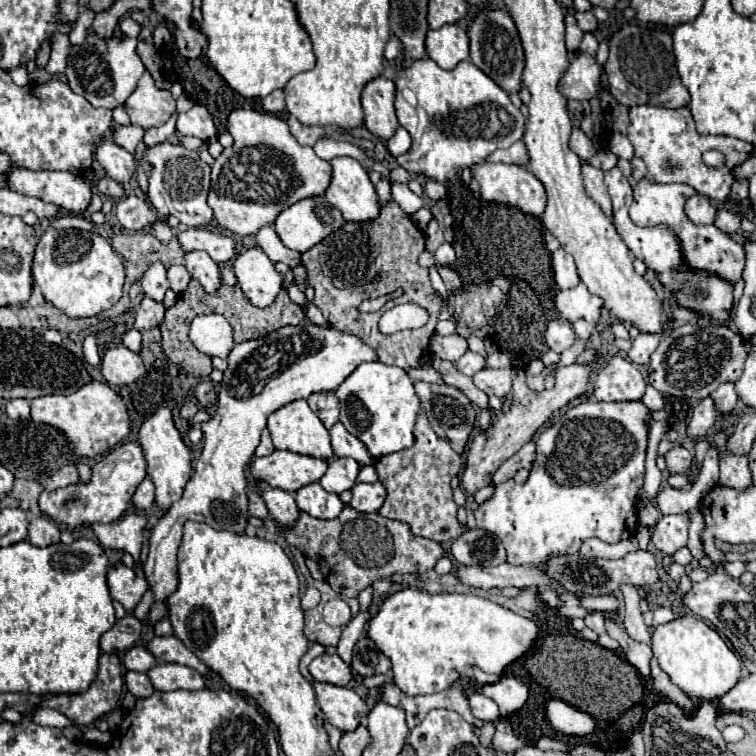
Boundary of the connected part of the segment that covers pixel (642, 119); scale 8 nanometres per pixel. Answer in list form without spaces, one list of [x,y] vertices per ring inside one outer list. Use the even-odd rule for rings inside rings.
[[[639,105],[629,113],[631,125],[627,137],[635,149],[635,155],[647,165],[647,179],[655,183],[685,183],[697,189],[699,195],[705,195],[713,201],[723,201],[731,193],[735,177],[731,171],[739,167],[751,155],[751,143],[727,137],[727,135],[699,135],[689,107],[681,109],[663,109],[655,105]],[[709,149],[721,149],[725,153],[723,169],[709,169],[703,165],[701,155]]]

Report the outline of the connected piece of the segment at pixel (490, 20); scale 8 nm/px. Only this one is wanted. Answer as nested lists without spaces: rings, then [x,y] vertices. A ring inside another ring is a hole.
[[[479,9],[475,11],[475,17],[467,29],[469,33],[469,59],[473,65],[477,65],[487,77],[491,77],[503,91],[517,93],[521,91],[521,75],[525,67],[525,55],[521,47],[519,33],[515,29],[515,23],[505,9]]]

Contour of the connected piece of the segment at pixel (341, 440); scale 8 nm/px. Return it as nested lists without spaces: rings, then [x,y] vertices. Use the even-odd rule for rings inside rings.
[[[335,423],[329,429],[329,435],[337,457],[353,457],[359,465],[373,465],[375,459],[371,457],[367,447],[357,437],[353,437],[341,423]]]

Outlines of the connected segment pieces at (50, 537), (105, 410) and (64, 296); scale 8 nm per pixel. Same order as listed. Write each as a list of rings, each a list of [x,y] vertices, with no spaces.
[[[33,517],[29,525],[29,543],[35,547],[59,543],[59,527],[47,517]]]
[[[89,381],[71,395],[47,395],[31,401],[31,419],[65,433],[69,447],[81,457],[97,457],[115,447],[129,433],[129,415],[123,399],[107,385]]]
[[[47,229],[37,243],[33,279],[43,297],[69,317],[93,317],[121,299],[125,265],[107,239],[93,231]]]

